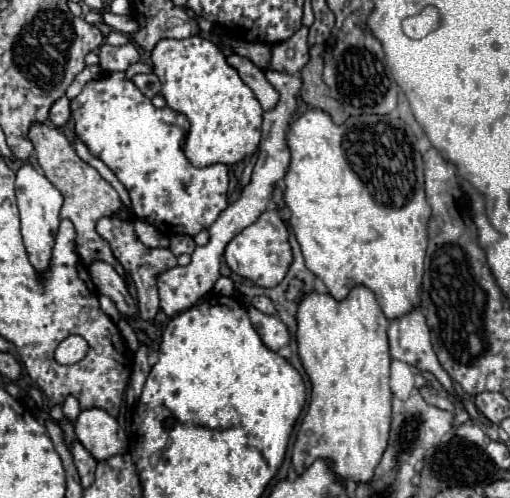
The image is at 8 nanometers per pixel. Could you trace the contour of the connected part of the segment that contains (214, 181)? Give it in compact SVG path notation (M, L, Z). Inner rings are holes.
M122 72L104 74L98 80L90 80L70 102L70 106L76 124L76 136L88 146L90 154L100 158L124 184L132 200L134 214L140 220L156 226L164 236L196 236L200 230L210 228L220 212L228 206L228 166L214 164L208 168L194 168L184 156L184 142L188 134L186 116L170 108L154 108L154 104L132 84L132 80L124 80Z

